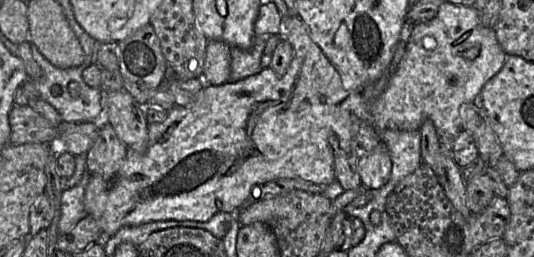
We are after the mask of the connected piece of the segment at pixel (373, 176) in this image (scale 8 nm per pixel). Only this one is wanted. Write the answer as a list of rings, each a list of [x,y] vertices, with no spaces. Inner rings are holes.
[[[384,146],[370,153],[361,153],[357,161],[361,184],[370,190],[377,190],[388,182],[391,168],[392,161]]]

